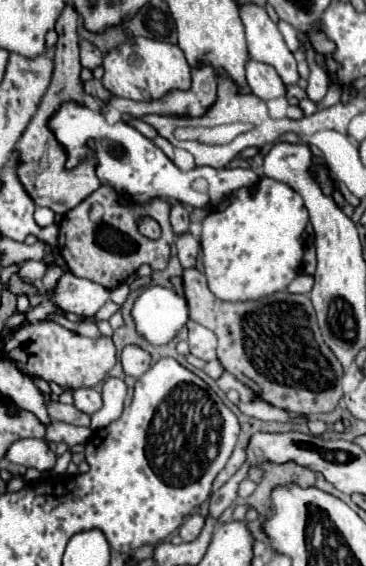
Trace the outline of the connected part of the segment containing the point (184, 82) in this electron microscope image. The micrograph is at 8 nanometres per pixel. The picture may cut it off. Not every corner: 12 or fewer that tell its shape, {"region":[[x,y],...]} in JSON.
{"region":[[134,37],[104,55],[116,97],[160,99],[190,87],[178,45]]}

